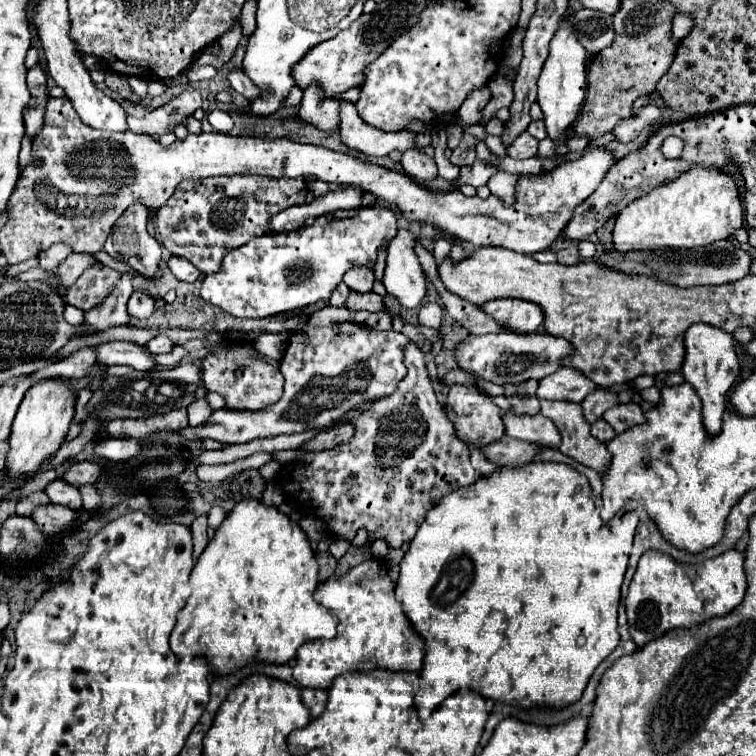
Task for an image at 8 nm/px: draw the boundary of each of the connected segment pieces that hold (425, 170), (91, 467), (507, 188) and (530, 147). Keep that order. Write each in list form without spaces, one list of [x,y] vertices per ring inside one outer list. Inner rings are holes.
[[[411,149],[403,153],[401,165],[405,169],[405,173],[415,179],[417,183],[423,181],[431,181],[437,177],[437,165],[433,159],[429,159],[421,149]]]
[[[77,461],[67,467],[65,473],[61,473],[61,481],[73,485],[73,487],[83,487],[83,485],[93,485],[101,475],[101,469],[97,463],[91,461]]]
[[[495,173],[495,177],[487,181],[487,187],[493,195],[501,197],[507,205],[511,205],[515,201],[515,183],[517,183],[517,175]]]
[[[527,131],[521,133],[515,143],[511,145],[511,149],[507,149],[507,155],[509,157],[515,157],[515,159],[529,159],[529,157],[535,157],[537,155],[537,139],[531,137]]]

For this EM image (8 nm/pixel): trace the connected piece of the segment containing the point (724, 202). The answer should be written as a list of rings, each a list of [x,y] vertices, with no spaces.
[[[691,167],[679,179],[661,185],[655,191],[647,193],[645,197],[629,203],[617,215],[615,229],[613,229],[613,247],[621,253],[639,251],[639,249],[663,249],[663,247],[697,249],[697,247],[707,247],[719,239],[731,239],[735,231],[743,227],[743,223],[745,223],[743,205],[739,201],[735,181],[713,167]]]

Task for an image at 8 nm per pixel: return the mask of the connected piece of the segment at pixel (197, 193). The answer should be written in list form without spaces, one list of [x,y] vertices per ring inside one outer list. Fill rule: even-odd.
[[[207,177],[203,181],[181,181],[155,215],[157,233],[173,257],[191,261],[205,275],[215,273],[231,249],[269,233],[271,217],[299,205],[299,191],[305,189],[305,179],[287,177]]]

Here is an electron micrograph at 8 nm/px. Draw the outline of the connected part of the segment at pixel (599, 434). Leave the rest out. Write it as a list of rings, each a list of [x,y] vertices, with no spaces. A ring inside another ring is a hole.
[[[599,419],[595,425],[591,425],[591,435],[595,435],[595,439],[599,439],[601,443],[609,443],[615,437],[615,431],[611,429],[611,425],[607,425],[607,421]]]

